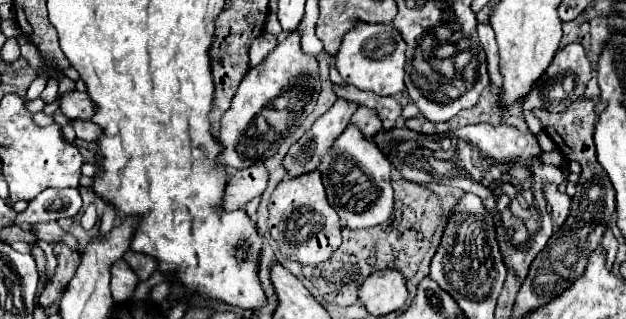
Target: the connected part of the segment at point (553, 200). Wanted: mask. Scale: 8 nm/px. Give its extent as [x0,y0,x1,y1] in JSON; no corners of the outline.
[542,184,570,226]

